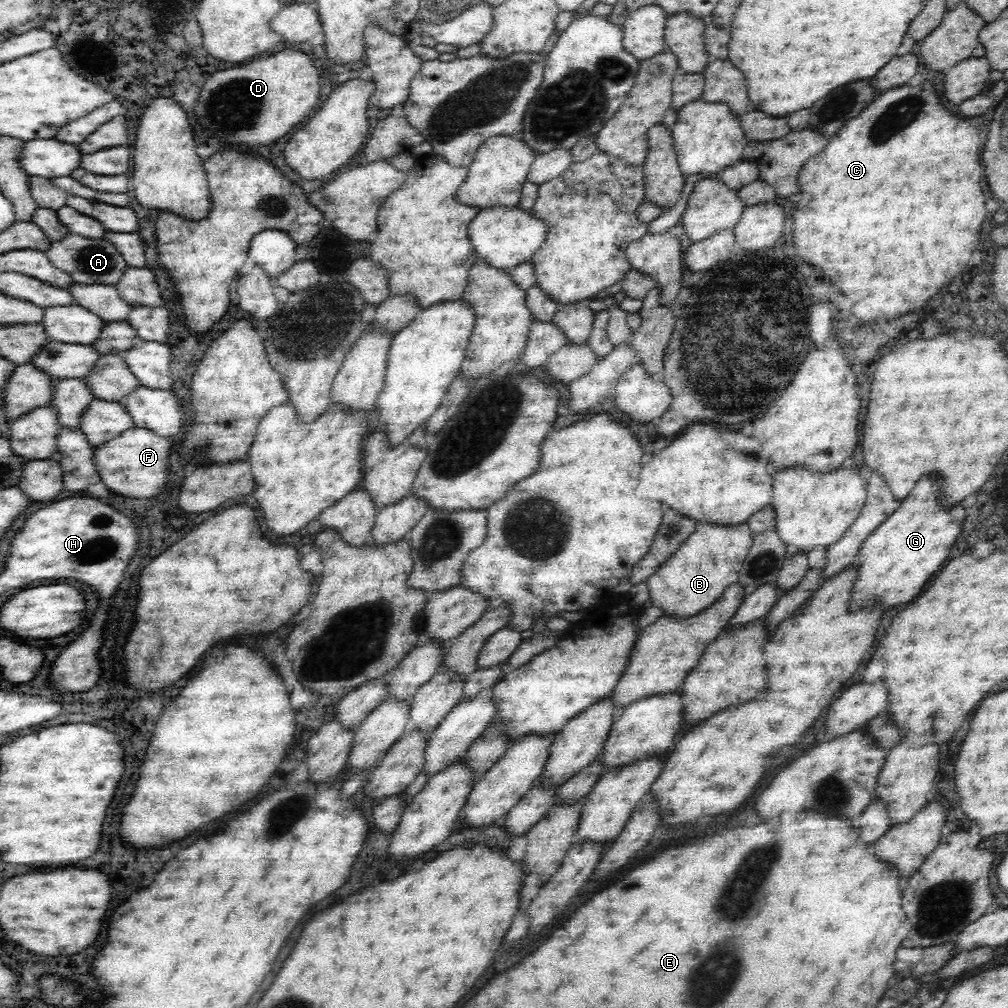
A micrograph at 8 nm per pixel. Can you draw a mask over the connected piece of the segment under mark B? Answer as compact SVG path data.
M747 522L735 524L733 527L714 523L697 523L696 530L683 541L676 552L671 553L670 560L666 560L655 574L647 578L648 587L650 587L650 604L662 608L668 616L678 619L694 616L714 604L726 588L730 587L730 584L738 583L740 570L754 542L753 534Z

